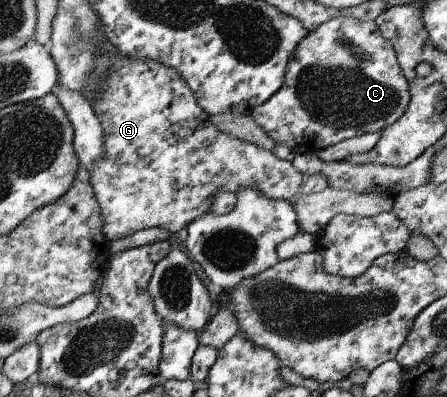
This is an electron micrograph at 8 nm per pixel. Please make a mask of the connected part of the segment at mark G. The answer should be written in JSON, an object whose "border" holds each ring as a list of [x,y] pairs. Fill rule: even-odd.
{"border":[[[119,53],[109,56],[107,62],[107,70],[105,70],[107,78],[99,80],[98,84],[100,89],[96,92],[97,98],[92,105],[92,111],[100,119],[100,125],[103,127],[105,138],[104,157],[90,170],[89,182],[92,183],[96,201],[100,205],[100,214],[103,216],[101,230],[103,231],[103,236],[108,241],[116,241],[117,239],[128,237],[130,234],[136,233],[141,229],[154,227],[165,229],[168,233],[171,233],[172,230],[177,232],[177,230],[181,230],[182,227],[187,226],[192,220],[195,220],[200,214],[208,212],[214,195],[222,188],[232,193],[236,193],[240,188],[255,188],[270,199],[284,200],[287,202],[293,200],[293,197],[303,184],[304,176],[292,163],[273,155],[269,148],[261,147],[255,142],[248,143],[242,141],[231,136],[229,133],[223,132],[223,130],[219,132],[210,121],[209,115],[196,102],[196,97],[188,87],[188,83],[180,77],[180,74],[176,70],[168,66],[163,66],[161,63],[156,63],[155,61],[143,61],[141,59],[125,57]]]}

